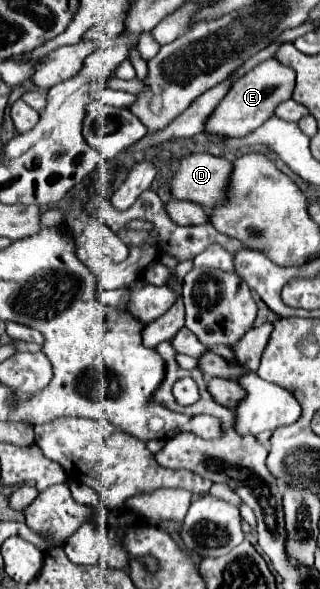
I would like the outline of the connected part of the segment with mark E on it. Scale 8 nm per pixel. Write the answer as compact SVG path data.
M267 59L255 65L251 71L247 71L233 83L231 91L215 107L213 115L205 121L205 133L221 137L245 137L273 115L277 103L291 99L293 87L295 87L295 73L289 67L283 67L277 59Z

